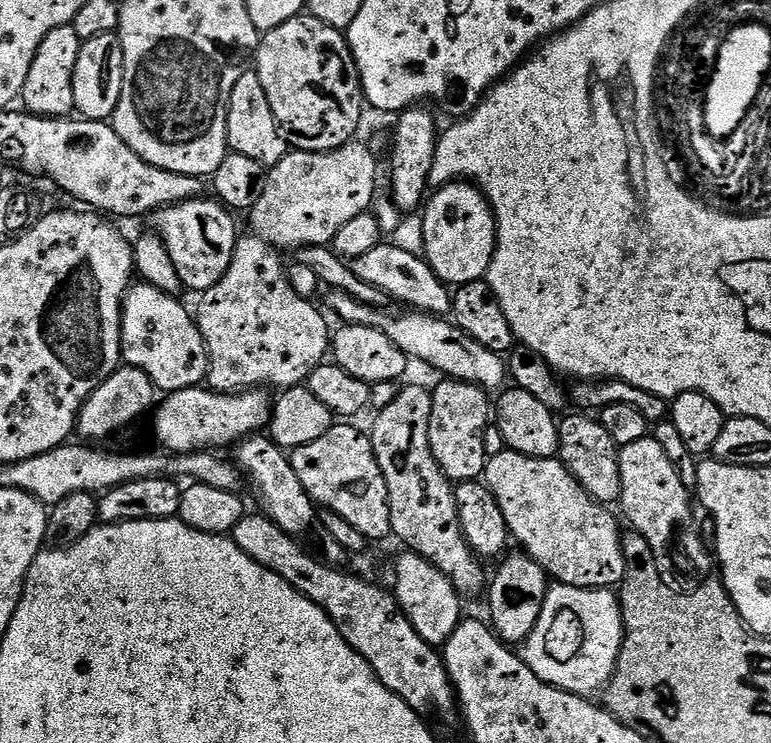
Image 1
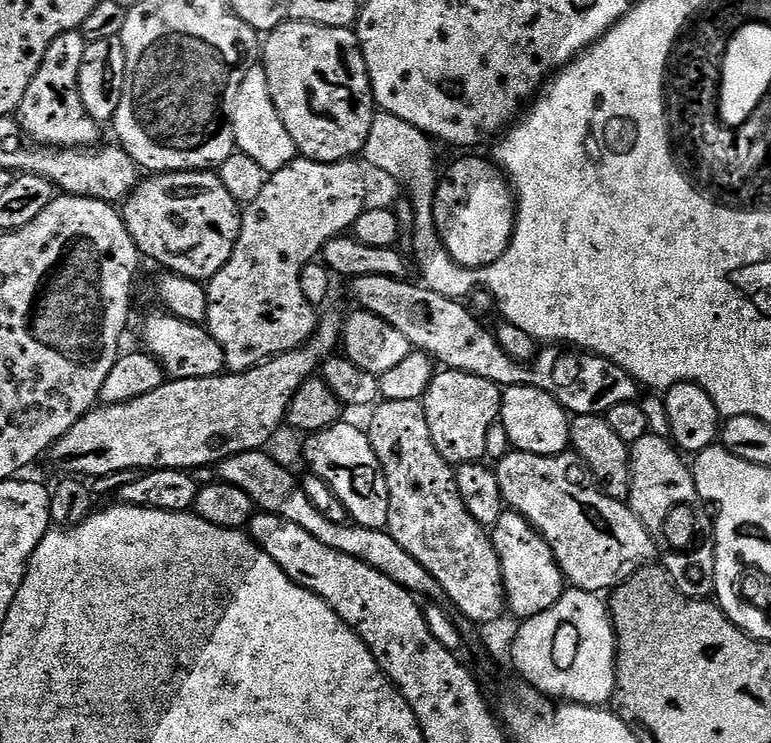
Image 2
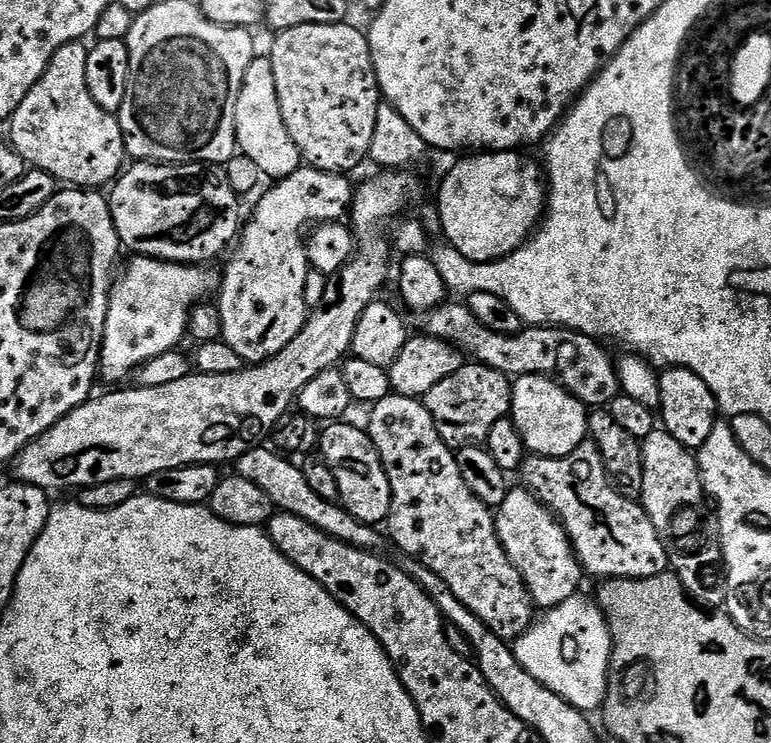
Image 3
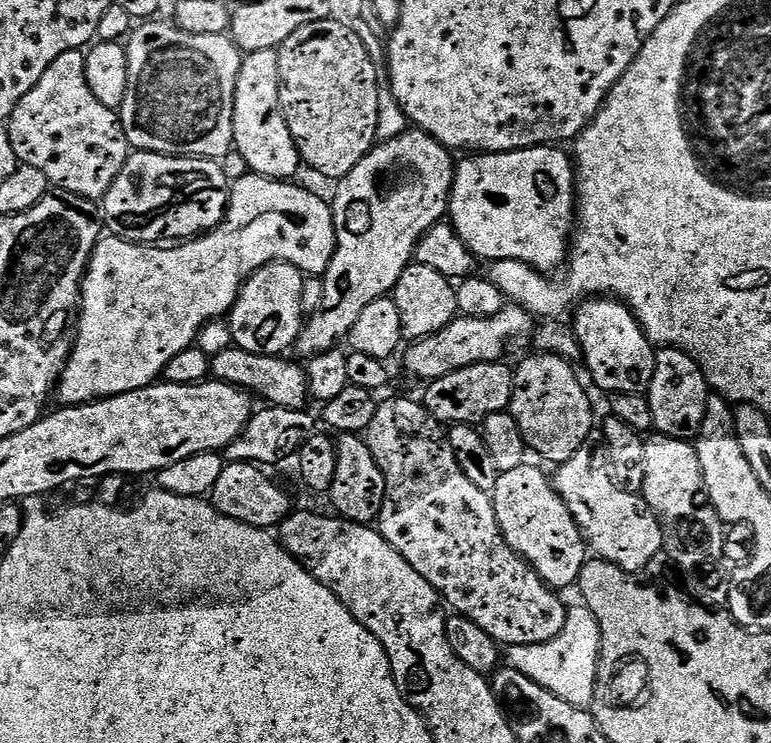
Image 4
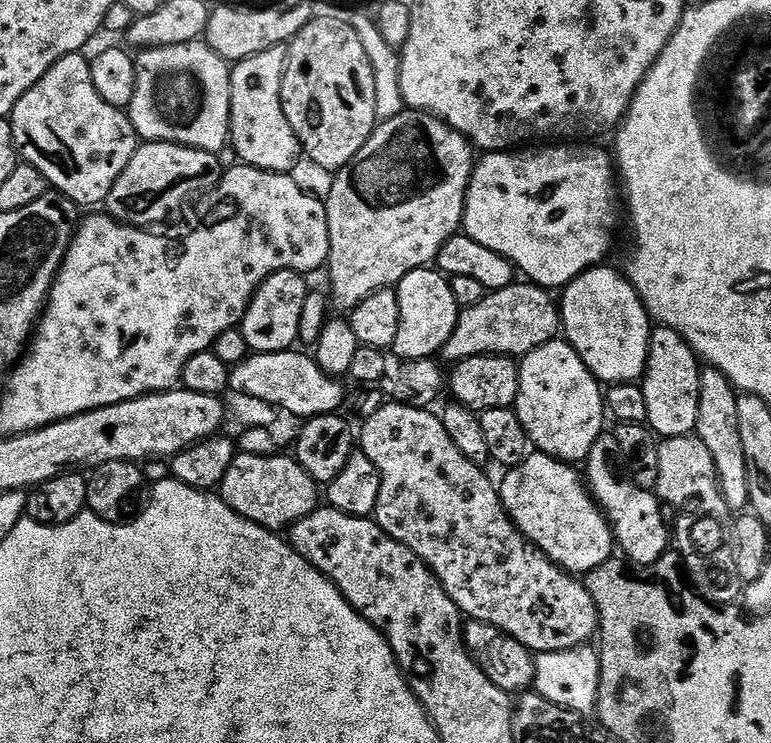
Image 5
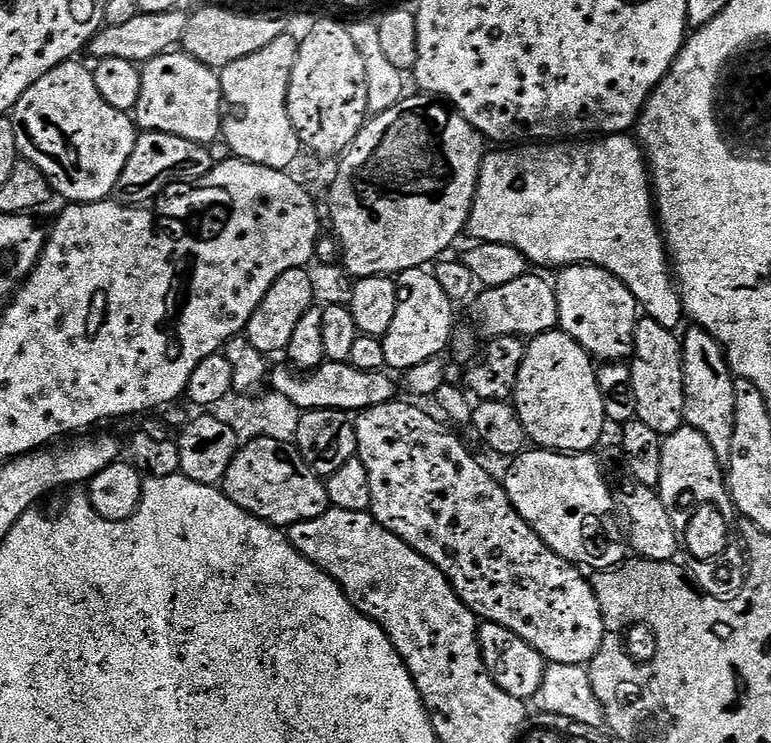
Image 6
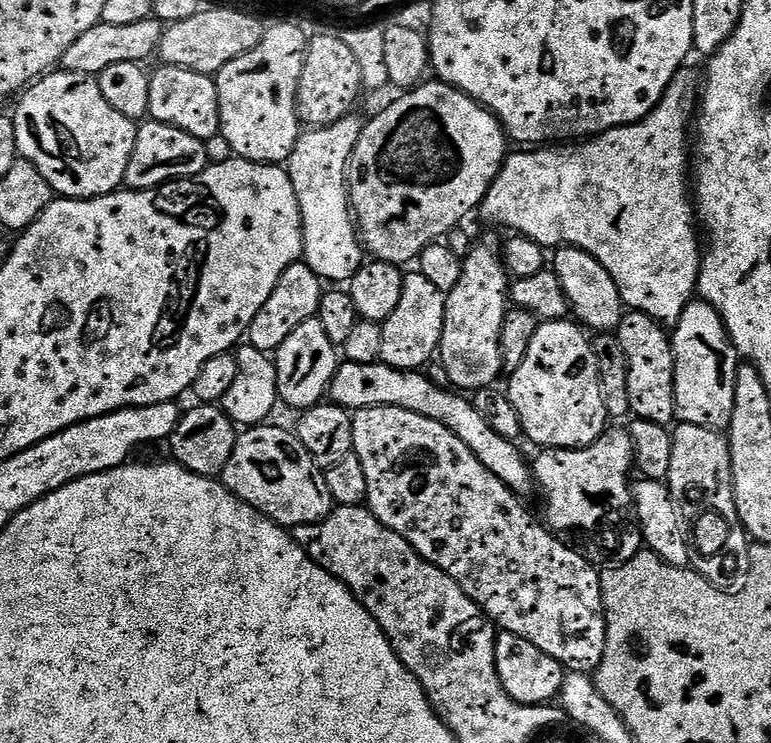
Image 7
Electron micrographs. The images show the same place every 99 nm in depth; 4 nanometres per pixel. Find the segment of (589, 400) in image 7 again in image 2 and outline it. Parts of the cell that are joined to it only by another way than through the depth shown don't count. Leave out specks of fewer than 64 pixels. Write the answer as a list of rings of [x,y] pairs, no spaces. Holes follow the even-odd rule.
[[[519,384],[503,389],[500,398],[500,419],[511,447],[518,452],[539,456],[558,456],[570,448],[570,413],[546,390],[533,384]]]

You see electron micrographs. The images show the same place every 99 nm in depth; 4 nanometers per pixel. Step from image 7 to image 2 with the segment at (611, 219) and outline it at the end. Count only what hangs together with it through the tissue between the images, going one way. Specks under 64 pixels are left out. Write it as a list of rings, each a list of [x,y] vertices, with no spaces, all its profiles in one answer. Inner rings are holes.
[[[468,154],[465,160],[456,160],[448,169],[443,169],[433,202],[434,222],[438,234],[445,244],[450,258],[462,268],[489,268],[502,254],[506,254],[508,243],[512,241],[512,231],[516,228],[516,198],[507,176],[491,159],[483,160],[480,154]]]

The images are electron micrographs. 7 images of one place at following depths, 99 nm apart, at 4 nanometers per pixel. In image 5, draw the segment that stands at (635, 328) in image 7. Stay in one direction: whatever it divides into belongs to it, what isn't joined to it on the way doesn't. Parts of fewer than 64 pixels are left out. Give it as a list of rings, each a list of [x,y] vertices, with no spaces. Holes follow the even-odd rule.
[[[656,326],[649,338],[648,364],[644,367],[642,387],[646,398],[646,424],[657,437],[691,436],[698,422],[701,361],[692,347],[673,328]]]

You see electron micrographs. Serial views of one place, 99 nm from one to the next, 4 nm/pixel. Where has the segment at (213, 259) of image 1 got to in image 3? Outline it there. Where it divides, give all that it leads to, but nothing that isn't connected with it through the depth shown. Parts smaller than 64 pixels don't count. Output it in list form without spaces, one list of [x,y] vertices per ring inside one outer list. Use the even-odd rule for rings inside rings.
[[[136,162],[131,166],[121,171],[107,193],[116,233],[121,245],[127,251],[129,248],[129,253],[149,256],[155,260],[168,260],[172,264],[208,264],[215,256],[223,257],[233,247],[242,228],[242,219],[240,220],[242,200],[231,188],[224,166],[151,162]]]

